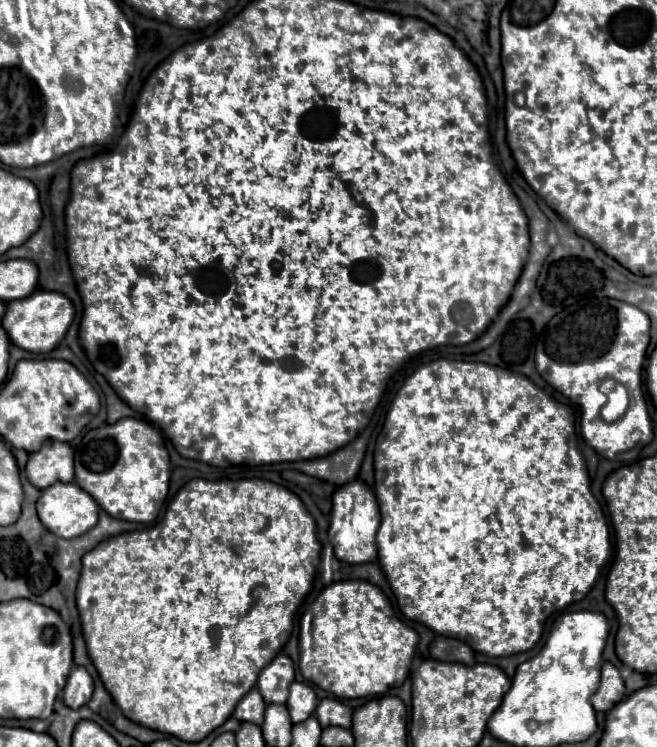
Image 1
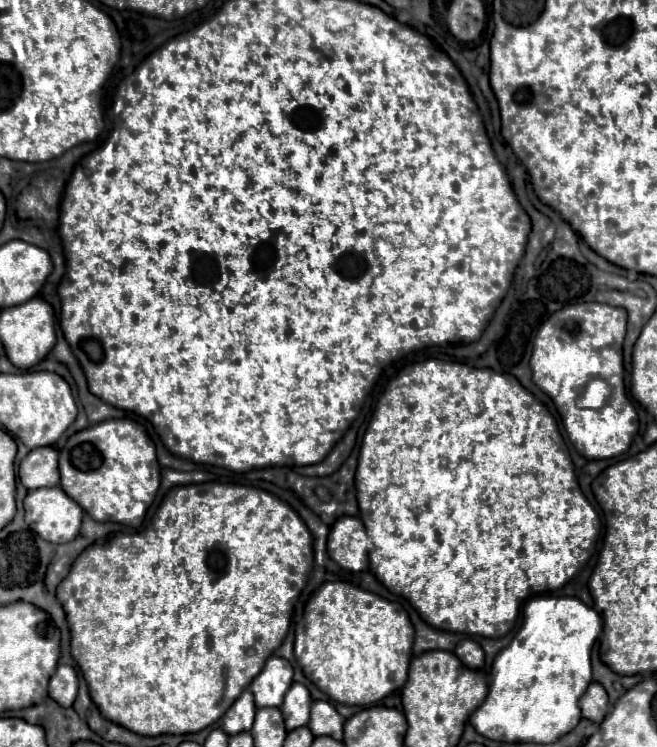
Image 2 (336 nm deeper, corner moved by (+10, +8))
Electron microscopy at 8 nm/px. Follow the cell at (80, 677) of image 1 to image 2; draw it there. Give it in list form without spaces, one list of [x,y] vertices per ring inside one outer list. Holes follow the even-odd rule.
[[[58,665],[56,673],[50,679],[50,697],[62,705],[62,707],[72,707],[76,693],[78,693],[78,675],[70,665]]]

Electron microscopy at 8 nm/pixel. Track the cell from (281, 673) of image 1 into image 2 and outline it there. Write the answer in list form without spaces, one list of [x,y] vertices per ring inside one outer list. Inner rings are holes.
[[[272,655],[260,675],[252,681],[256,707],[280,707],[288,687],[292,685],[292,665],[284,657]]]

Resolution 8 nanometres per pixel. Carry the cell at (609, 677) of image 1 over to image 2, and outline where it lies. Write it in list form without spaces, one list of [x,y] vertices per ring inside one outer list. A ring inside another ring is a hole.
[[[590,683],[588,691],[580,697],[580,709],[582,717],[600,723],[608,711],[608,693],[600,683]]]

